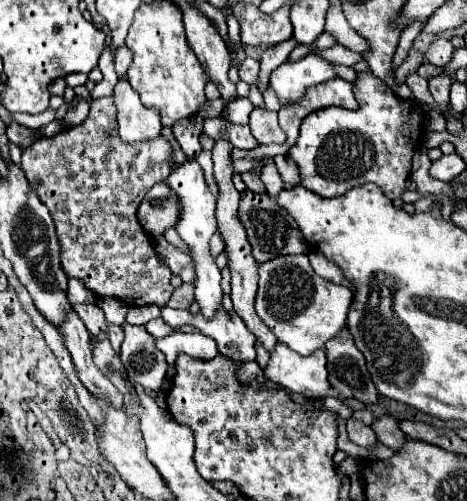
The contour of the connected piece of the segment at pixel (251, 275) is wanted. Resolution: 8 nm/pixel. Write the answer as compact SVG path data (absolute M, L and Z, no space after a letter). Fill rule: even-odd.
M217 140L215 148L213 148L213 164L215 164L215 180L219 184L219 196L217 196L217 218L219 218L219 232L225 240L225 252L229 256L229 270L231 270L231 300L233 300L233 308L235 312L241 316L241 320L247 324L247 328L255 334L257 342L263 344L263 348L267 352L275 350L275 336L267 330L267 326L259 320L259 316L255 314L253 302L255 302L255 294L257 294L257 262L251 256L251 244L247 242L247 234L245 228L241 226L241 222L237 220L237 206L239 206L239 192L235 190L231 176L233 176L233 168L231 168L231 144L227 140Z

